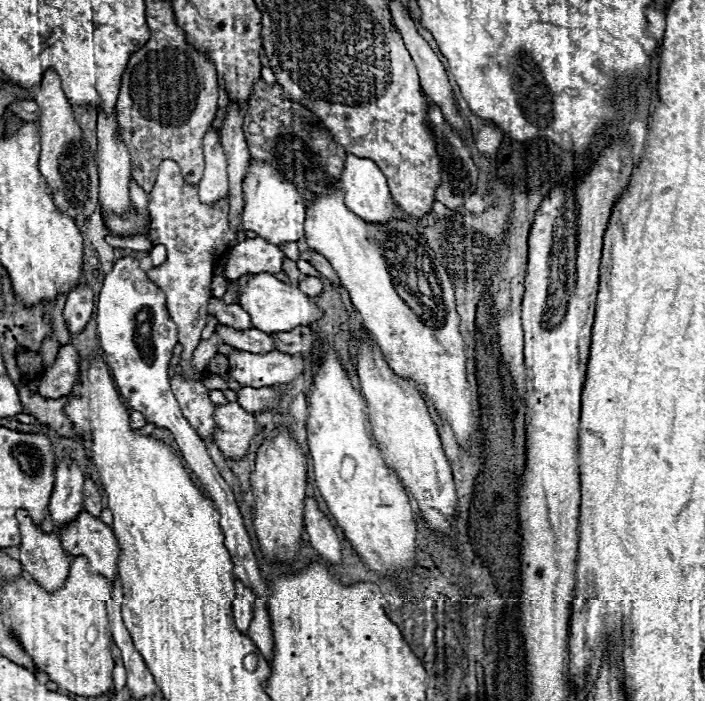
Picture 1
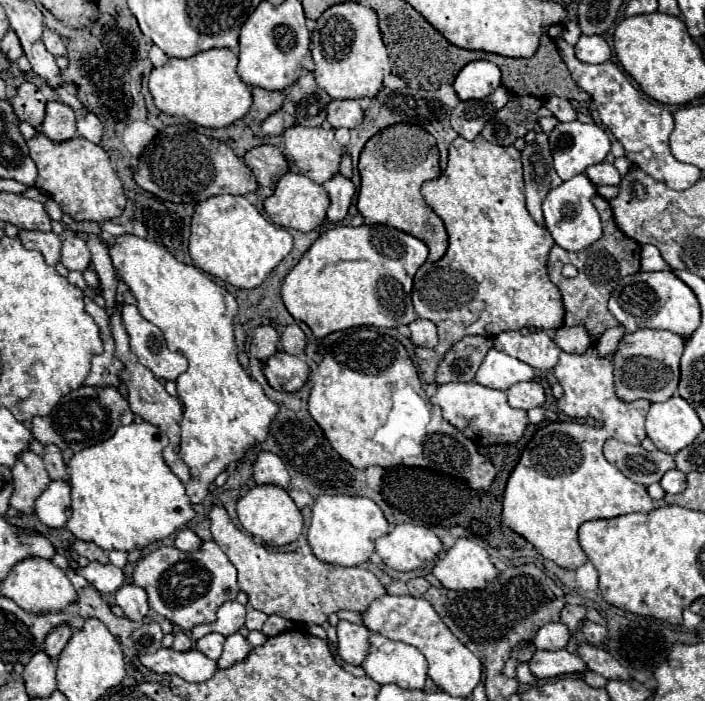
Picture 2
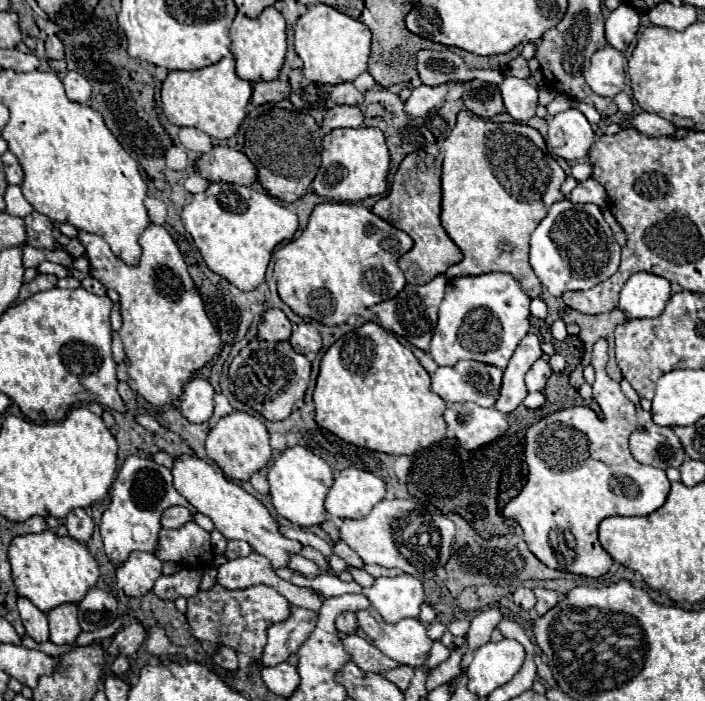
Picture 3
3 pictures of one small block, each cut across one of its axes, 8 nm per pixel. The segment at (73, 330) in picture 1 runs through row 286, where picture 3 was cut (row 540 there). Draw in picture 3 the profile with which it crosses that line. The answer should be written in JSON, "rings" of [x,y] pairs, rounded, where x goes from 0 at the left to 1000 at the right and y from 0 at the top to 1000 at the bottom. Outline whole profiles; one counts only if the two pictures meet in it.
{"rings":[[[108,725],[94,736],[94,753],[96,762],[108,770],[108,773],[125,773],[130,767],[130,756],[133,756],[133,745],[130,739],[122,733],[122,728]]]}

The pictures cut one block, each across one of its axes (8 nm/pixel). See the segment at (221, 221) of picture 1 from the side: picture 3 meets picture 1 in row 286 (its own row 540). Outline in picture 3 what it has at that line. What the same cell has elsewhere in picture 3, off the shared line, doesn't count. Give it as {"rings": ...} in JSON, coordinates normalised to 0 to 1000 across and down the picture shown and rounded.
{"rings":[[[267,745],[250,756],[227,756],[224,787],[230,802],[250,802],[264,807],[289,810],[304,802],[298,759],[284,753],[278,745]]]}

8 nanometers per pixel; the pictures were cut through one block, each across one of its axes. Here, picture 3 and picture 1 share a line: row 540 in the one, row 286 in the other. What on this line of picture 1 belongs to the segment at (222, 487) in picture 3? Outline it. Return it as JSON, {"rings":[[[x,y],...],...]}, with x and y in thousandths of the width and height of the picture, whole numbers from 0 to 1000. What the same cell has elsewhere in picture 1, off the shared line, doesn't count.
{"rings":[[[372,388],[363,391],[349,411],[340,417],[340,437],[357,451],[357,459],[366,471],[374,471],[377,476],[394,476],[409,474],[423,465],[440,465],[443,459],[460,454],[460,442],[445,434],[445,428],[431,419],[423,408],[411,408],[406,402],[397,402],[389,391]]]}

